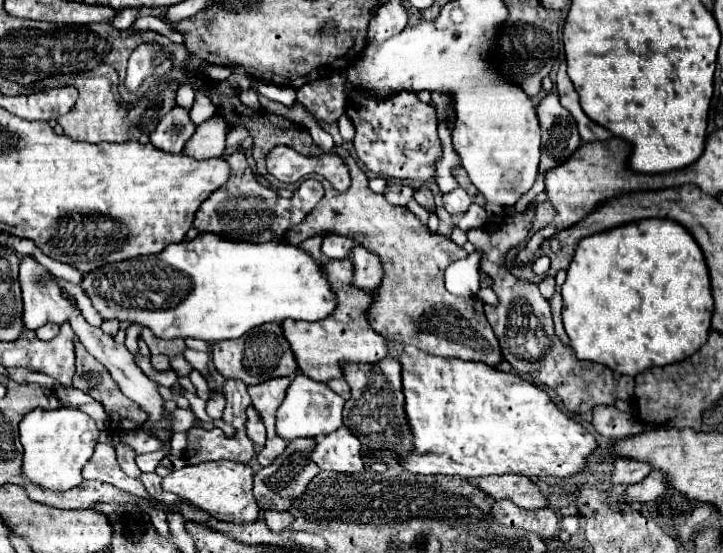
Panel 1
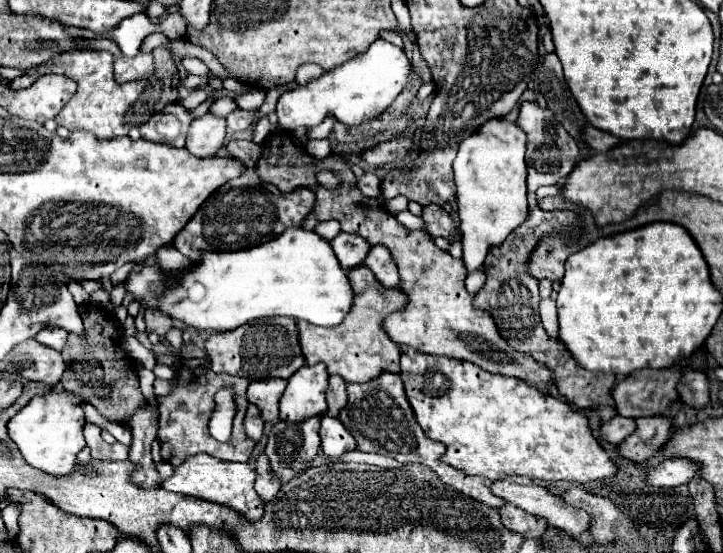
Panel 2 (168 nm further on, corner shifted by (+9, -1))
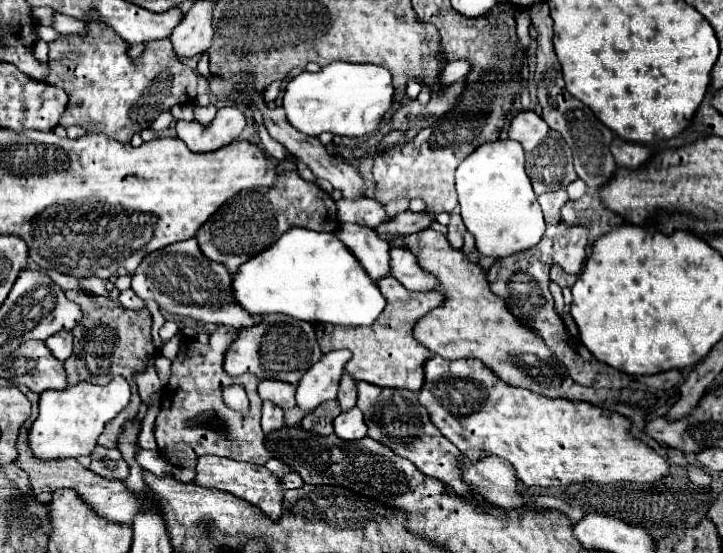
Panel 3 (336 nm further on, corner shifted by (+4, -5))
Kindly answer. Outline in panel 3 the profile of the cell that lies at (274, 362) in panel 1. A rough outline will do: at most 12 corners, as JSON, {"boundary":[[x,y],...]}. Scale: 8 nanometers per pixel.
{"boundary":[[267,315],[225,353],[229,375],[297,385],[323,353],[315,327]]}

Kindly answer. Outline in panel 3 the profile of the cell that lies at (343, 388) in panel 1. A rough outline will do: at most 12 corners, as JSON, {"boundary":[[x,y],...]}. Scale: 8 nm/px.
{"boundary":[[341,377],[337,401],[341,411],[357,403],[357,381]]}

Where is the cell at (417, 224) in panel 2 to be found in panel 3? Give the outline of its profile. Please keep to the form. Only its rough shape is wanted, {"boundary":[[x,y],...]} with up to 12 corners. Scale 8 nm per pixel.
{"boundary":[[367,195],[341,199],[341,223],[377,227],[387,221],[383,205]]}

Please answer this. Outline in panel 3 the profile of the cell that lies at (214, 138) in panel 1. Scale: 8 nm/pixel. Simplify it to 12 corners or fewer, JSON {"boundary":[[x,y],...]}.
{"boundary":[[221,107],[209,125],[177,121],[177,137],[207,153],[235,141],[239,107]]}

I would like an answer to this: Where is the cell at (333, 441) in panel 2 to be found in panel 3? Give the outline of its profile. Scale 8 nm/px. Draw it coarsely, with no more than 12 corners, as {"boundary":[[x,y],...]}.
{"boundary":[[353,407],[335,421],[343,441],[367,435],[363,413]]}

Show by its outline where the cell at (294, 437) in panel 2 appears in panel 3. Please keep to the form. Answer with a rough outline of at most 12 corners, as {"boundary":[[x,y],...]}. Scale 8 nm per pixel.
{"boundary":[[337,399],[307,413],[301,427],[321,435],[333,433],[341,413]]}

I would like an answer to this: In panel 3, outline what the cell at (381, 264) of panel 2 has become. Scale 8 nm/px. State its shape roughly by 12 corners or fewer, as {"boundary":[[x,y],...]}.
{"boundary":[[403,245],[391,247],[391,275],[409,291],[433,291],[439,281],[423,273]]}

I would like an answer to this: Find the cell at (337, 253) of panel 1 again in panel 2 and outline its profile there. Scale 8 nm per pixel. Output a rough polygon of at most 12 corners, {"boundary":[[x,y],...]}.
{"boundary":[[340,231],[330,247],[346,269],[360,265],[370,245]]}

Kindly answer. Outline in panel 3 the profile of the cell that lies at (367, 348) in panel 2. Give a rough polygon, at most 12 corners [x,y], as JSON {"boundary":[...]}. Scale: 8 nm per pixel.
{"boundary":[[379,281],[369,327],[327,327],[321,351],[349,349],[355,381],[419,391],[433,353],[413,325],[445,301]]}

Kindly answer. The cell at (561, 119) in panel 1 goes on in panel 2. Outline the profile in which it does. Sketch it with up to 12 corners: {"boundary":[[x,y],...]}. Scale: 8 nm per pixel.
{"boundary":[[536,101],[516,121],[528,135],[528,193],[574,169],[578,143]]}

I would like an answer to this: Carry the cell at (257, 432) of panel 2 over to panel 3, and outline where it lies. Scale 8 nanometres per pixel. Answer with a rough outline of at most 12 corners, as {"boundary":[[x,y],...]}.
{"boundary":[[263,401],[265,433],[283,427],[283,409]]}

